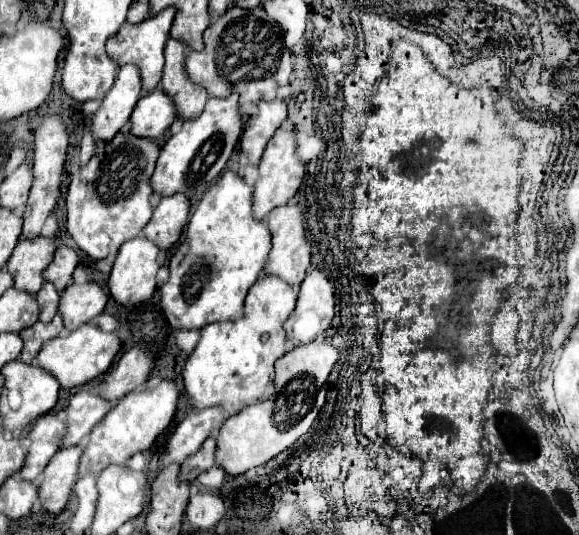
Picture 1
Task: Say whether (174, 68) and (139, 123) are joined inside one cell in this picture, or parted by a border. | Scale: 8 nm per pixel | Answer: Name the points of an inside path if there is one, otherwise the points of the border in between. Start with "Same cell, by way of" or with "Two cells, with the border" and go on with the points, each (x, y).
Two cells, with the border (160, 88), (174, 101), (177, 116)

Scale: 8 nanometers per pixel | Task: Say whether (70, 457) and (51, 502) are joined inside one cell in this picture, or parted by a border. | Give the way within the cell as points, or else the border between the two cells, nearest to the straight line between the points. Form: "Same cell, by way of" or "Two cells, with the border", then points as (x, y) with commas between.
Same cell, by way of (66, 480)

